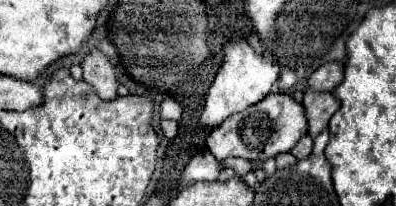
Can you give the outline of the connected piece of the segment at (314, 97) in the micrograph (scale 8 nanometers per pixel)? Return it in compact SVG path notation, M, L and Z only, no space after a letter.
M305 90L303 98L305 114L309 120L309 136L317 136L331 120L331 116L337 112L341 102L333 96L333 92L317 92L317 90Z

